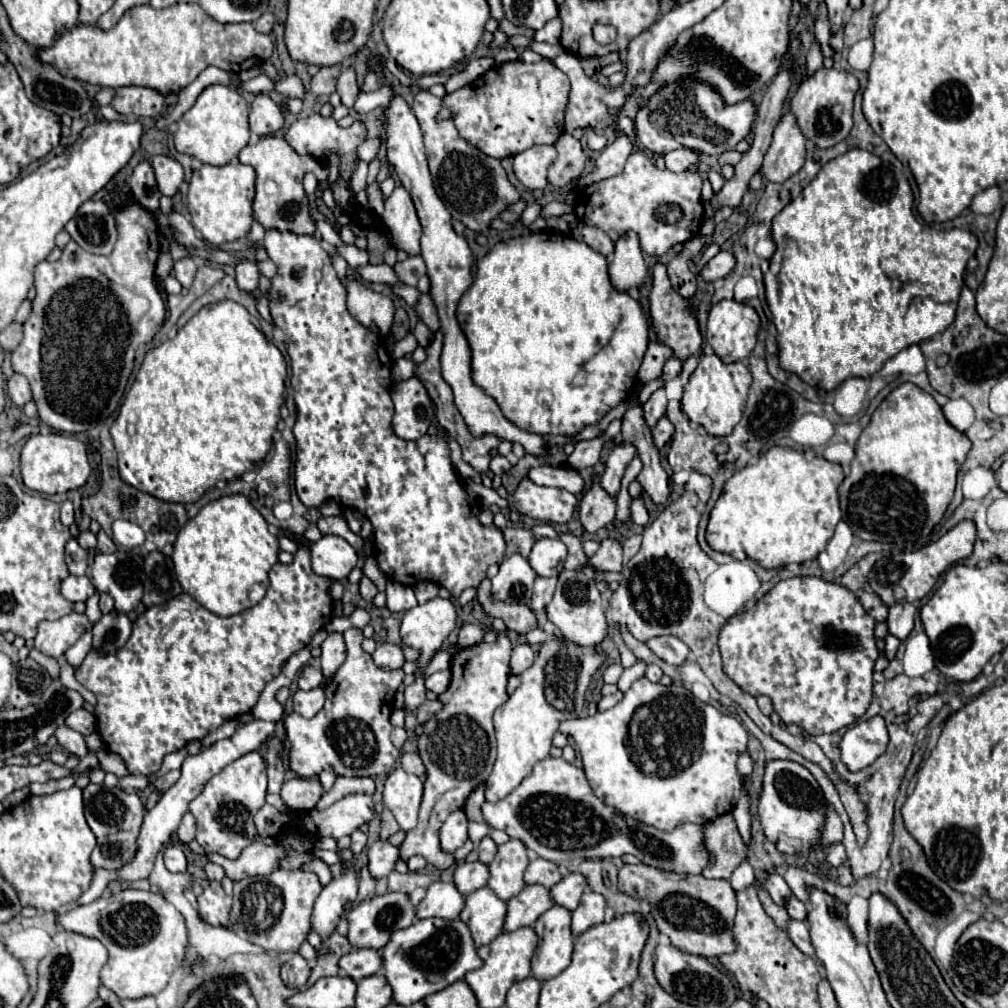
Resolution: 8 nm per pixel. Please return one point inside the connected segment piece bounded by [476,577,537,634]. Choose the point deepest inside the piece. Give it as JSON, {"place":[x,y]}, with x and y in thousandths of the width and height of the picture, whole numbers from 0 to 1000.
{"place":[514,612]}

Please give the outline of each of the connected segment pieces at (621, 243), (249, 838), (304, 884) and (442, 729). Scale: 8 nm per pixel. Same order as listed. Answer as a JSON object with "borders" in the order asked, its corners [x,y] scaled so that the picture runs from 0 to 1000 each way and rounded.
{"borders":[[[[622,230],[610,240],[608,258],[604,260],[604,274],[608,284],[614,288],[632,286],[642,276],[642,262],[636,254],[634,236],[630,230]]],[[[247,746],[237,754],[225,758],[213,768],[203,784],[188,798],[188,806],[195,812],[195,835],[203,841],[203,847],[217,845],[227,853],[237,851],[243,839],[253,835],[251,810],[263,796],[265,784],[265,762],[257,746]]],[[[277,861],[273,863],[269,869],[265,869],[267,875],[271,875],[277,883],[279,883],[279,889],[281,889],[281,903],[275,911],[275,915],[263,923],[253,923],[253,925],[247,925],[241,921],[241,917],[233,917],[233,925],[263,940],[265,944],[295,944],[297,938],[301,937],[301,933],[305,931],[307,923],[309,923],[309,905],[311,905],[311,897],[313,897],[313,891],[316,889],[318,885],[318,877],[316,877],[316,871],[313,871],[313,867],[309,865],[301,865],[301,863],[283,863],[283,861]]],[[[493,629],[493,635],[487,639],[473,639],[469,643],[461,643],[447,655],[447,679],[445,683],[436,690],[441,696],[441,702],[428,710],[428,714],[422,718],[420,730],[414,734],[416,738],[416,750],[424,762],[424,774],[422,774],[422,786],[420,796],[416,804],[416,817],[404,825],[400,837],[396,839],[396,851],[406,853],[408,849],[420,849],[426,857],[430,857],[436,863],[443,863],[451,853],[447,847],[439,845],[436,839],[436,821],[443,813],[443,810],[451,804],[457,804],[461,800],[463,790],[485,772],[487,762],[491,758],[493,738],[491,738],[491,724],[489,724],[489,706],[503,696],[503,675],[505,675],[505,651],[507,651],[507,637],[501,629]]]]}

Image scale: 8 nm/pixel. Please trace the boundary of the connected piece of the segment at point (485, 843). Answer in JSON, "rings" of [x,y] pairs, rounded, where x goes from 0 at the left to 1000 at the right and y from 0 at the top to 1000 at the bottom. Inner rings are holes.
{"rings":[[[481,829],[481,831],[477,833],[477,837],[473,839],[475,855],[479,855],[479,857],[485,857],[485,855],[491,851],[491,845],[493,845],[493,837],[491,837],[485,829]]]}

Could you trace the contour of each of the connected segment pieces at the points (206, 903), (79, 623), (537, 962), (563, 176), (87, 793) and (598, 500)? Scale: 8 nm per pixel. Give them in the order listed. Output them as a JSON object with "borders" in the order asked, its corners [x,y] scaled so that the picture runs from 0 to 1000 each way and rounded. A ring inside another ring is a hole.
{"borders":[[[[209,873],[201,885],[195,889],[195,897],[197,897],[197,911],[201,915],[205,915],[207,919],[221,919],[221,921],[229,921],[229,913],[227,913],[227,905],[229,905],[229,889],[223,887],[219,875]]],[[[70,607],[59,615],[43,615],[39,617],[39,625],[35,631],[35,643],[51,653],[61,653],[66,643],[70,643],[86,625],[90,617],[84,609]]],[[[549,899],[535,909],[529,923],[535,929],[535,938],[527,950],[527,968],[539,974],[551,970],[566,956],[566,905]]],[[[561,131],[553,141],[551,141],[551,147],[555,151],[553,159],[545,165],[545,173],[543,173],[543,179],[547,185],[551,187],[559,187],[563,185],[566,179],[574,177],[578,167],[580,167],[580,161],[582,161],[582,155],[580,151],[576,149],[576,141],[570,139],[564,131]]],[[[88,778],[82,784],[82,796],[84,796],[84,812],[86,817],[90,819],[92,827],[96,829],[96,841],[90,847],[90,855],[94,861],[108,861],[108,863],[118,863],[128,849],[134,847],[134,833],[142,815],[142,796],[134,786],[124,786],[118,780],[106,782],[106,780],[96,780]]],[[[594,476],[578,490],[576,494],[576,520],[584,530],[590,530],[594,524],[600,524],[610,514],[612,496],[606,494],[596,482]]]]}

